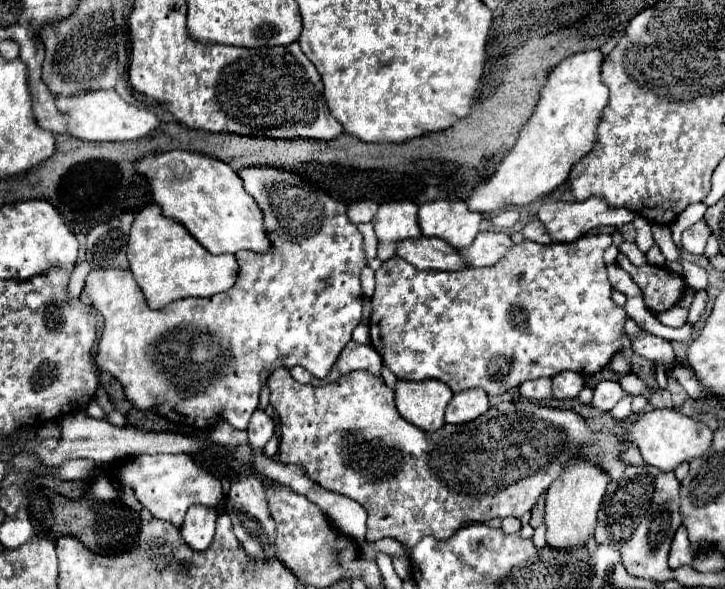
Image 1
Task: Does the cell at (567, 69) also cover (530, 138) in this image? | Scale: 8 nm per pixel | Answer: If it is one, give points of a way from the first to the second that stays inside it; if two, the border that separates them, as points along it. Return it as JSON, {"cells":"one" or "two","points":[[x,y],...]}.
{"cells":"one","points":[[557,87],[558,120]]}

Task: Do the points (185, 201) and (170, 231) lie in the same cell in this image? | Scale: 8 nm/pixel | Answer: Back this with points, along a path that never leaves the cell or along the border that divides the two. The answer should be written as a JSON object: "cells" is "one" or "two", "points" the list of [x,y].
{"cells":"two","points":[[153,203],[156,203],[161,208],[162,214],[166,215],[166,218],[171,218],[182,224],[208,252],[211,252],[213,255],[234,255]]}

